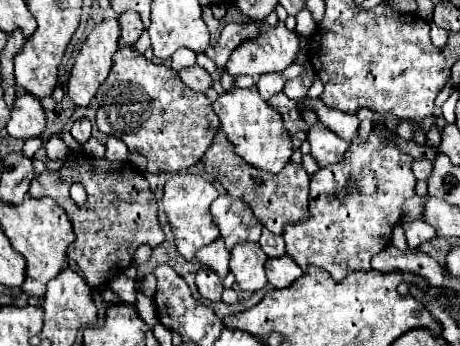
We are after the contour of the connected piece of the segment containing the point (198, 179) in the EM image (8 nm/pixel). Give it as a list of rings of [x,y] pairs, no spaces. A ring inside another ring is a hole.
[[[173,174],[165,188],[163,188],[163,208],[167,214],[167,220],[171,224],[171,232],[175,236],[177,250],[183,258],[193,260],[195,252],[207,244],[211,244],[215,238],[219,238],[219,228],[213,222],[213,216],[209,212],[211,202],[217,198],[217,188],[213,182],[205,180],[199,174]]]

